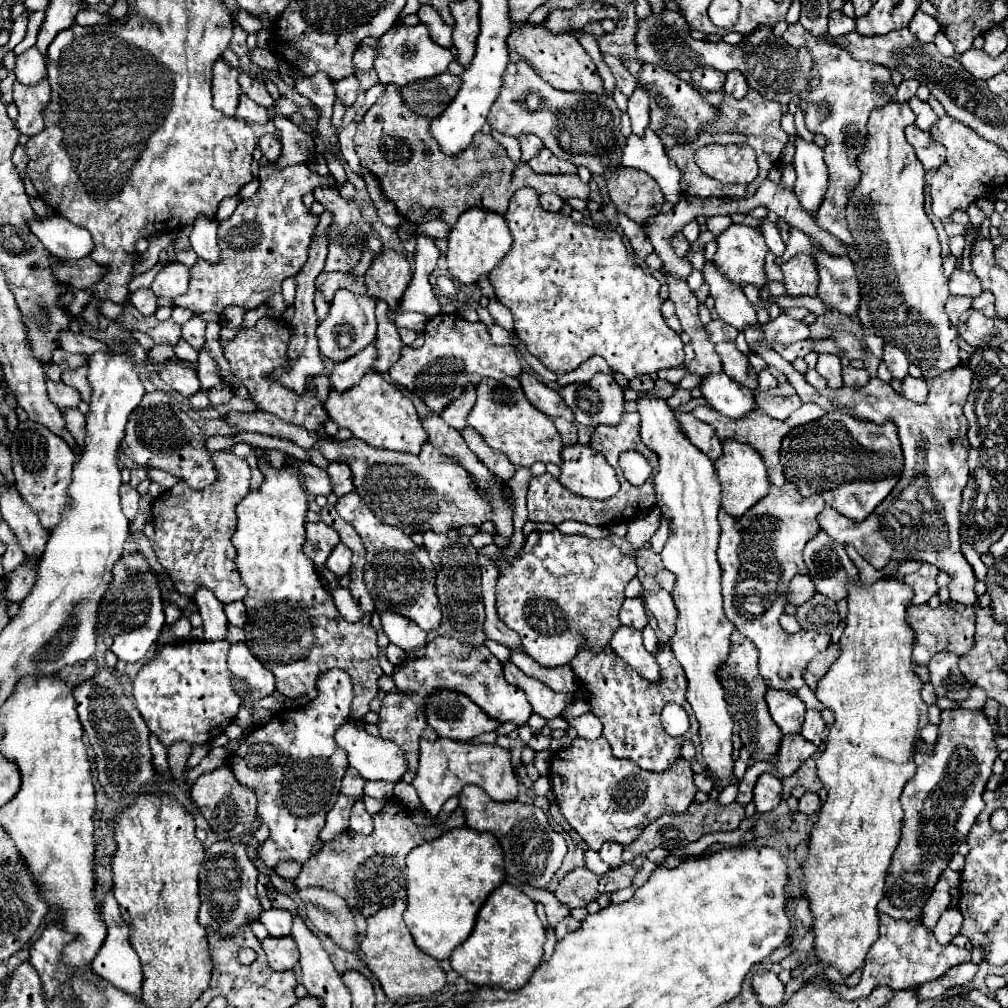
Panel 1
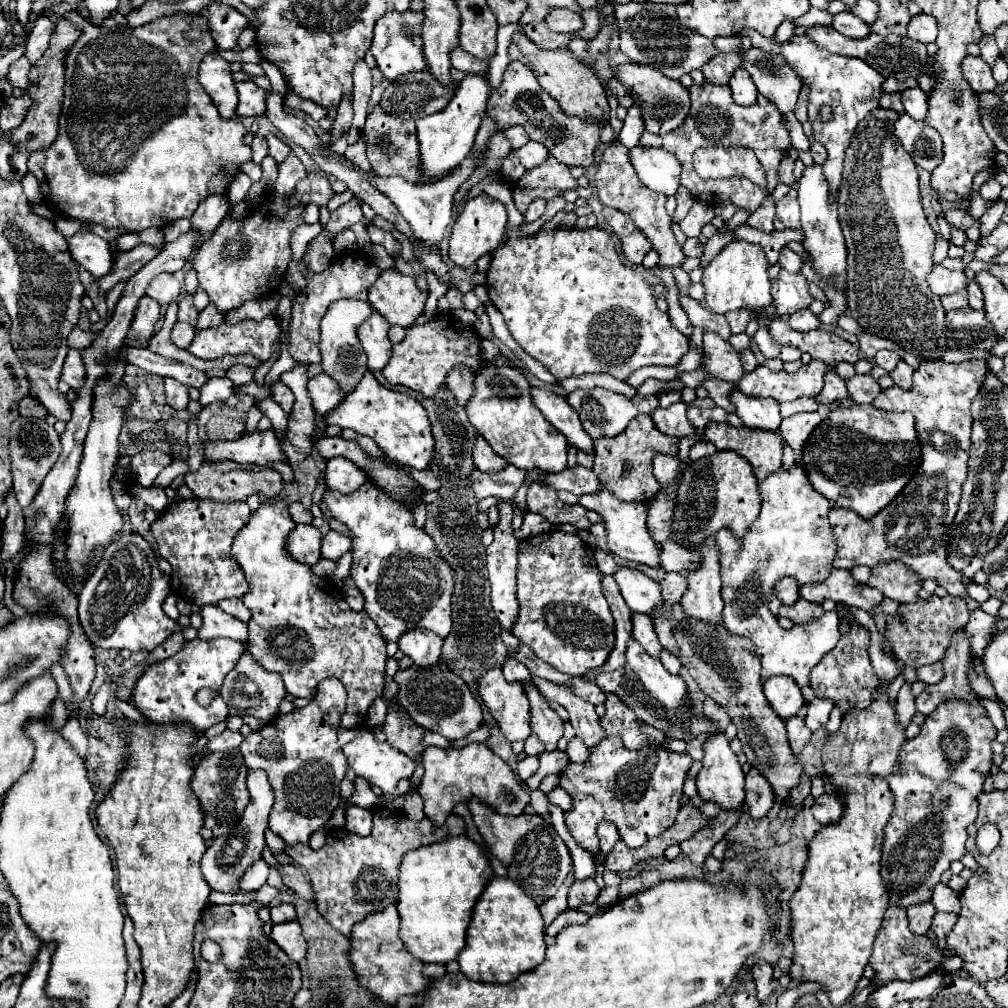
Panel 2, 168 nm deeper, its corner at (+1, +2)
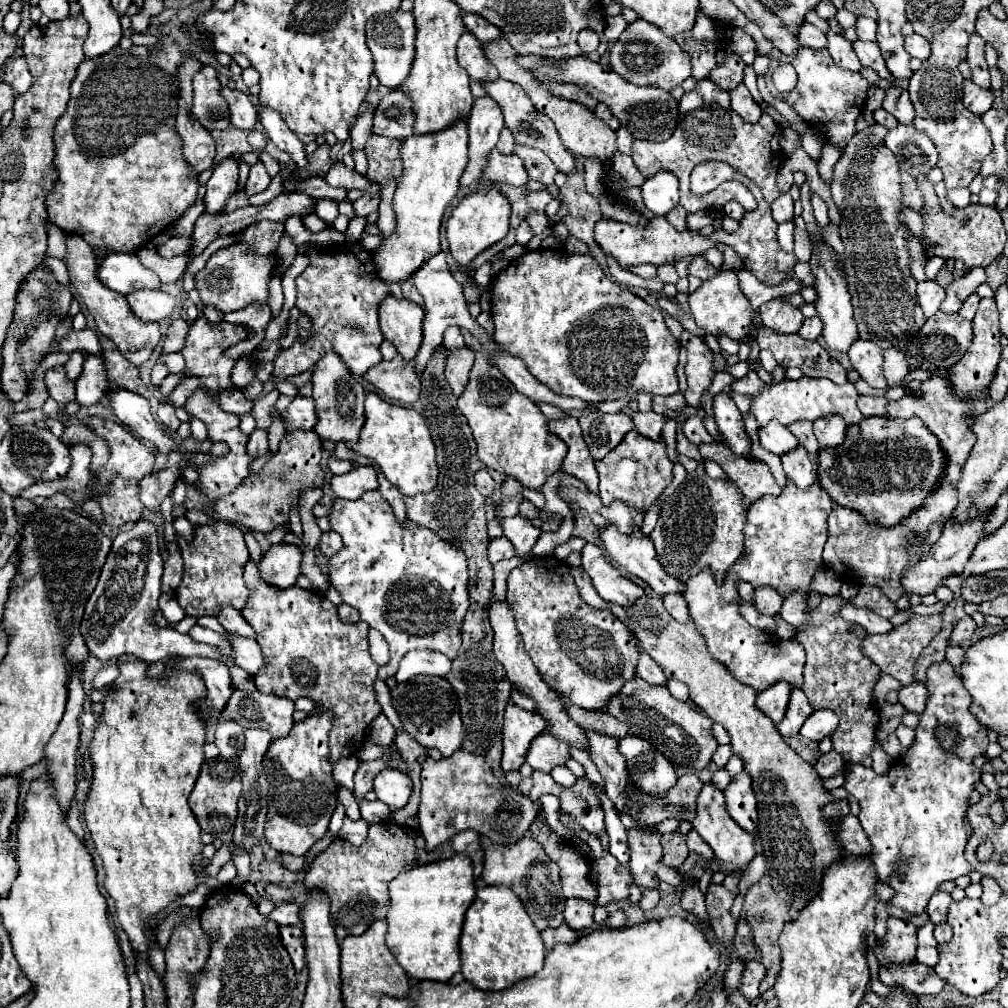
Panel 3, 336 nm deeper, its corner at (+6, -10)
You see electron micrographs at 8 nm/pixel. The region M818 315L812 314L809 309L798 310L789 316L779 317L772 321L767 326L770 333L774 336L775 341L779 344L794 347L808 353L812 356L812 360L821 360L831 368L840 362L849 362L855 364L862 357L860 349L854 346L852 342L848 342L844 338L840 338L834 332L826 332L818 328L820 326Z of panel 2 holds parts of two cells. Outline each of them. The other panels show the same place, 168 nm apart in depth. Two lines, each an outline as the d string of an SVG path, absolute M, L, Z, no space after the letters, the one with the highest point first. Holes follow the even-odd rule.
M809 309L798 310L785 317L785 323L797 332L810 332L820 326L818 315L812 314Z
M783 317L770 321L767 328L777 343L806 352L812 356L812 360L821 360L831 368L840 362L855 364L862 357L857 346L834 332L826 332L820 328L810 332L797 332L786 325Z

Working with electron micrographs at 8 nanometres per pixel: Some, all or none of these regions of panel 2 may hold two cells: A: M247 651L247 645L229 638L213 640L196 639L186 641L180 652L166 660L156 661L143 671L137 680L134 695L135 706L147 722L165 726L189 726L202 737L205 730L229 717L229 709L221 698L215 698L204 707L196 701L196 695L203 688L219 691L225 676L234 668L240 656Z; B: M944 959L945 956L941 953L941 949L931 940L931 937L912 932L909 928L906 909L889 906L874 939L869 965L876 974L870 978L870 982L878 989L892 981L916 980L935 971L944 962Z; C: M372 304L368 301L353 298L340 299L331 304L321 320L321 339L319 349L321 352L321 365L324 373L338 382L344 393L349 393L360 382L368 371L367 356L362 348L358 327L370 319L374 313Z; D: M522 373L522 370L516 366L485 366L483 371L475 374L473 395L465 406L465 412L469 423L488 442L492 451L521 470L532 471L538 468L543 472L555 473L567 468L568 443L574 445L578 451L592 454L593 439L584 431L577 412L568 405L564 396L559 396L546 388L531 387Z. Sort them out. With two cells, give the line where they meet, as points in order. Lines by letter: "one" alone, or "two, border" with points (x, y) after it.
A: one
B: one
C: one
D: two, border (531, 387), (530, 396), (535, 407), (569, 442)

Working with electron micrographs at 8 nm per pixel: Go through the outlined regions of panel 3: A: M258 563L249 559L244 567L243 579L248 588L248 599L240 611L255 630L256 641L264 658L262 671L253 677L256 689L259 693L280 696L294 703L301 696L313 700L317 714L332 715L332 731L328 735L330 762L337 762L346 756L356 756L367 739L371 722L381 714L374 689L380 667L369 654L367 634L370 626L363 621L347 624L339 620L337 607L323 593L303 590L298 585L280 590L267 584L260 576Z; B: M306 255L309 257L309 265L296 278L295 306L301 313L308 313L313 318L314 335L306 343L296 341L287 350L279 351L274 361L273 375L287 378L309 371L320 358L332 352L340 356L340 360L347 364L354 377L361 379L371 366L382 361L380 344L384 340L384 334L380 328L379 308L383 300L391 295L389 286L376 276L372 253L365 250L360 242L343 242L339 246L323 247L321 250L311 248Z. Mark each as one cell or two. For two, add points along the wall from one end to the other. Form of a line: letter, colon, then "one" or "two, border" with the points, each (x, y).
A: one
B: one

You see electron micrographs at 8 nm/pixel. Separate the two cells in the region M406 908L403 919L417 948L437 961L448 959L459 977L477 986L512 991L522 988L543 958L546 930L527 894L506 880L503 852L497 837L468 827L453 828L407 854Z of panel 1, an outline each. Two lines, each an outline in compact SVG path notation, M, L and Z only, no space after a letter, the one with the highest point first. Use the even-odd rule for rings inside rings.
M468 827L453 828L443 835L424 842L407 854L406 858L406 908L403 919L417 948L437 961L449 959L457 946L469 938L479 909L489 894L506 880L503 852L497 837Z
M504 881L489 894L479 909L471 934L453 950L449 961L459 977L477 986L499 987L512 991L522 988L543 958L546 930L527 894Z

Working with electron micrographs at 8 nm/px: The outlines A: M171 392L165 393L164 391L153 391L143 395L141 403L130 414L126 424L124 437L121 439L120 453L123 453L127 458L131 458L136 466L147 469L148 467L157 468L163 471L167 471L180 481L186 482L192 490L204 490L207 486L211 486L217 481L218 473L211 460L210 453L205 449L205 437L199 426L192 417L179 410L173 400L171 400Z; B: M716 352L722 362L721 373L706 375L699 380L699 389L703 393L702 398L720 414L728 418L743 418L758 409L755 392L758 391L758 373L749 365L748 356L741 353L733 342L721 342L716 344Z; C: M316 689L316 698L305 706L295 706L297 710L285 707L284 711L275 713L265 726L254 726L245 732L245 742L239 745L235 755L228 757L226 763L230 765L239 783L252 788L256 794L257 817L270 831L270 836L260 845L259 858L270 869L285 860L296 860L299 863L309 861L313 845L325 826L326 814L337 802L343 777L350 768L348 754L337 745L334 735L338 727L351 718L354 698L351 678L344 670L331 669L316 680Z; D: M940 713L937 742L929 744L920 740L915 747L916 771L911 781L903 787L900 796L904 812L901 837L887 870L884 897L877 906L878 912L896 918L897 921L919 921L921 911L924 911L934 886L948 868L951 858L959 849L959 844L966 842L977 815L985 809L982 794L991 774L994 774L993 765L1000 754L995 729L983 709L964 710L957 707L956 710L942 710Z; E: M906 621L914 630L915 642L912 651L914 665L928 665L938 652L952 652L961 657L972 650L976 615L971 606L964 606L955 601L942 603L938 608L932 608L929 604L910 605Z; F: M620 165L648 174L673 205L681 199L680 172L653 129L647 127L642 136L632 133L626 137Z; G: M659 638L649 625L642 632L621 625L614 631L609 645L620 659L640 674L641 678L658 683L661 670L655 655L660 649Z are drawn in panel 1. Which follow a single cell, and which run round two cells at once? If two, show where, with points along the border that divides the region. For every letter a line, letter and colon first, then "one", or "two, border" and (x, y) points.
A: one
B: two, border (722, 372), (738, 383), (754, 392)
C: one
D: one
E: one
F: one
G: two, border (642, 632), (641, 641), (644, 647), (654, 656)

